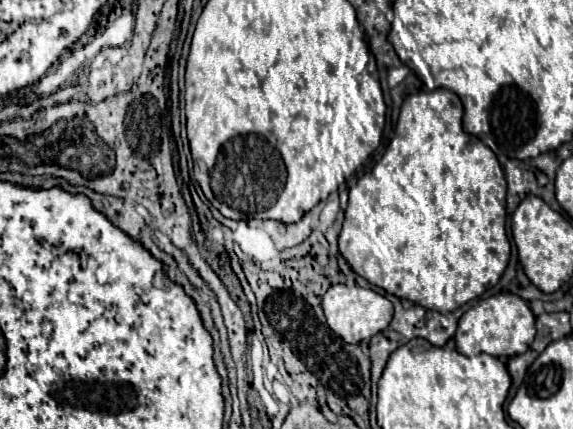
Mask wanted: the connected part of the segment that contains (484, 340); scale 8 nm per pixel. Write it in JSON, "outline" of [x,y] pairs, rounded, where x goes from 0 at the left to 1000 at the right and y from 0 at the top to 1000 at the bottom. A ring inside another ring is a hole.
{"outline":[[[864,685],[836,699],[825,718],[818,718],[798,760],[794,802],[798,816],[812,830],[825,825],[857,825],[867,834],[888,834],[899,825],[913,825],[934,788],[934,737],[916,704],[902,685]]]}

